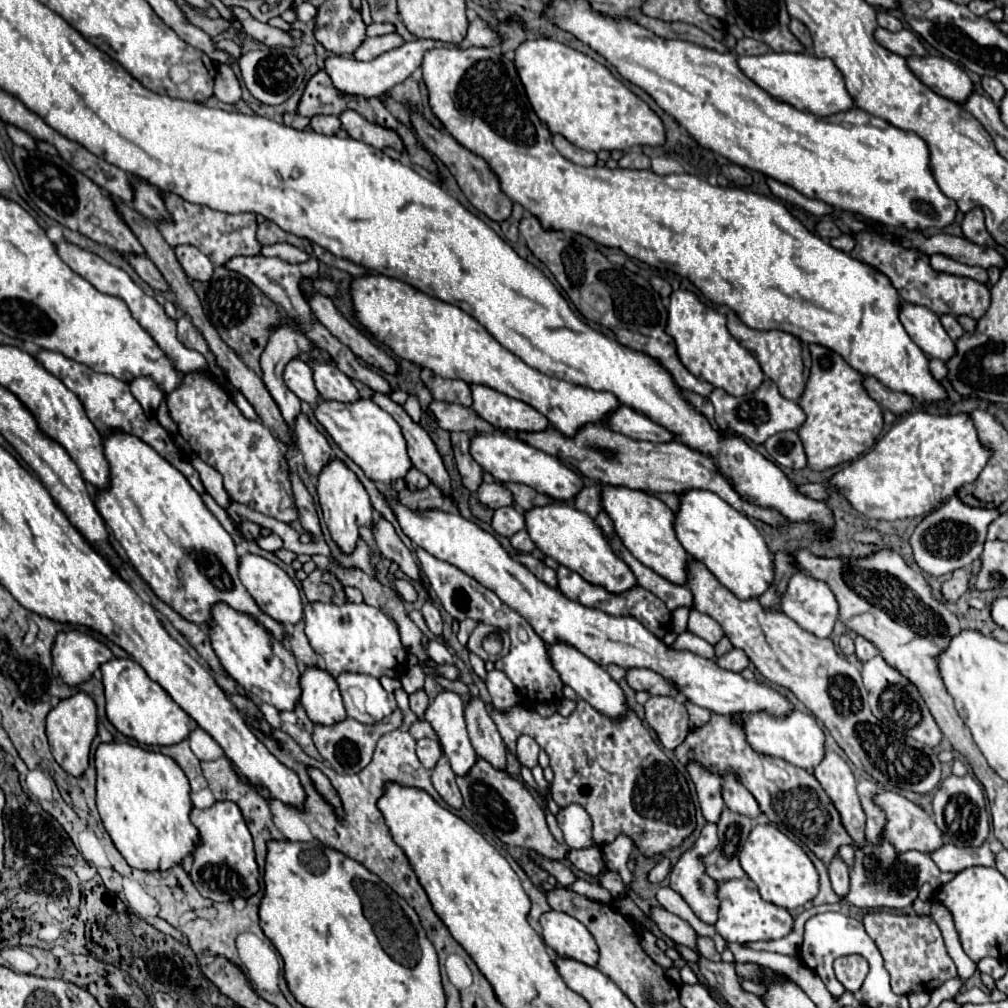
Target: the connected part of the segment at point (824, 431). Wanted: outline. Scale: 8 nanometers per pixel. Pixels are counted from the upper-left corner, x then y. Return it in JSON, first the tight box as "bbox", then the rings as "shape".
{"bbox":[799,344,883,472],"shape":[[[811,344],[809,350],[813,358],[811,374],[807,388],[799,398],[799,406],[807,414],[807,420],[799,428],[799,438],[803,442],[809,468],[821,472],[843,462],[857,460],[865,454],[883,430],[883,414],[879,404],[865,392],[863,376],[837,352],[819,344]]]}

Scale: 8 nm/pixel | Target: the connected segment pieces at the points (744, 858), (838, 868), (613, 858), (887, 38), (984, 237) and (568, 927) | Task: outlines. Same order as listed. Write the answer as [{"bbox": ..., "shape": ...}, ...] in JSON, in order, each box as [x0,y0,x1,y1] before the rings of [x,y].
[{"bbox":[739,824,819,910],"shape":[[[773,824],[755,826],[739,852],[739,862],[745,874],[757,884],[763,900],[781,906],[785,910],[795,910],[805,906],[817,896],[819,876],[809,860],[809,856]]]},{"bbox":[829,856,849,898],"shape":[[[839,856],[829,864],[829,878],[831,878],[835,894],[839,898],[845,898],[849,894],[849,868]]]},{"bbox":[603,834,635,886],"shape":[[[619,834],[611,844],[605,844],[603,846],[603,860],[605,860],[605,866],[611,868],[611,870],[617,870],[623,878],[623,882],[629,886],[635,876],[633,872],[627,868],[627,864],[623,864],[623,848],[633,848],[633,840],[625,834]]]},{"bbox":[875,28,927,58],"shape":[[[883,28],[875,30],[875,40],[887,48],[893,54],[899,54],[903,58],[911,58],[911,56],[927,56],[923,44],[917,40],[917,36],[909,30],[901,30],[901,32],[887,32]]]},{"bbox":[961,210,993,246],"shape":[[[971,210],[971,212],[967,212],[965,218],[963,218],[961,228],[963,228],[963,234],[965,234],[965,238],[967,238],[969,242],[979,244],[979,246],[991,246],[991,244],[993,244],[991,236],[989,236],[989,232],[987,232],[987,228],[985,228],[981,210]]]},{"bbox":[541,910,599,966],"shape":[[[549,910],[541,916],[543,942],[561,958],[571,958],[587,966],[597,966],[599,948],[591,932],[573,916]]]}]

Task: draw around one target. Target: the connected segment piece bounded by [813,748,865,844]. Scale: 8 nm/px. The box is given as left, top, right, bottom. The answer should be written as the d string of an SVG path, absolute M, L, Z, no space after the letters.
M825 748L823 760L813 768L813 776L821 782L823 790L833 800L847 832L853 836L857 844L863 844L865 812L859 804L859 796L855 792L855 778L847 762L839 758L833 750Z

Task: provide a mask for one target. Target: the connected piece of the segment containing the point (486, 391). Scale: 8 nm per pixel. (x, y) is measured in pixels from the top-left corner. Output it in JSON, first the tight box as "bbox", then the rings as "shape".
{"bbox":[473,384,549,432],"shape":[[[473,384],[473,410],[501,432],[543,432],[549,428],[547,418],[521,400],[513,400],[493,388]]]}

